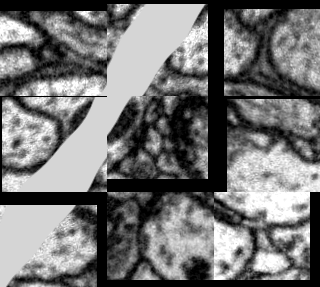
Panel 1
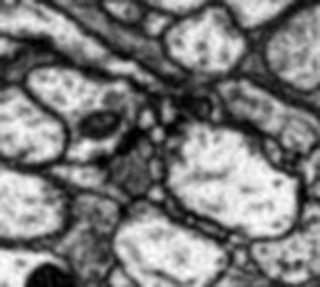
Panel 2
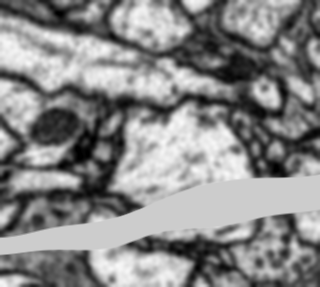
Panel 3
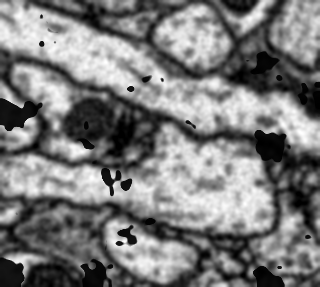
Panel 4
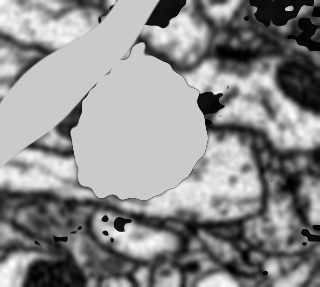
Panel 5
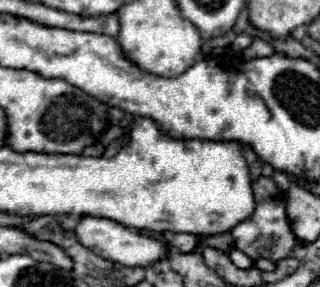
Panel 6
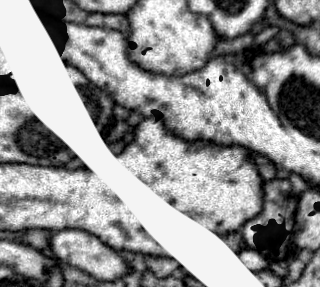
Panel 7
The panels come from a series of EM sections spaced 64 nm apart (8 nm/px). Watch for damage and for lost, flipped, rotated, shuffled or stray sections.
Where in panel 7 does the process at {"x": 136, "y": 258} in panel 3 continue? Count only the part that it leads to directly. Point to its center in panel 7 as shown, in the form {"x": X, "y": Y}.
{"x": 77, "y": 248}

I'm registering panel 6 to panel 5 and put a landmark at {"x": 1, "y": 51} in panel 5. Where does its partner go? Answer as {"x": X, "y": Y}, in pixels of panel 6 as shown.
{"x": 28, "y": 87}

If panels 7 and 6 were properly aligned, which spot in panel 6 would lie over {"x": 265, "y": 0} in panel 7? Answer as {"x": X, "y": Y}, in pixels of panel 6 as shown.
{"x": 242, "y": 4}

